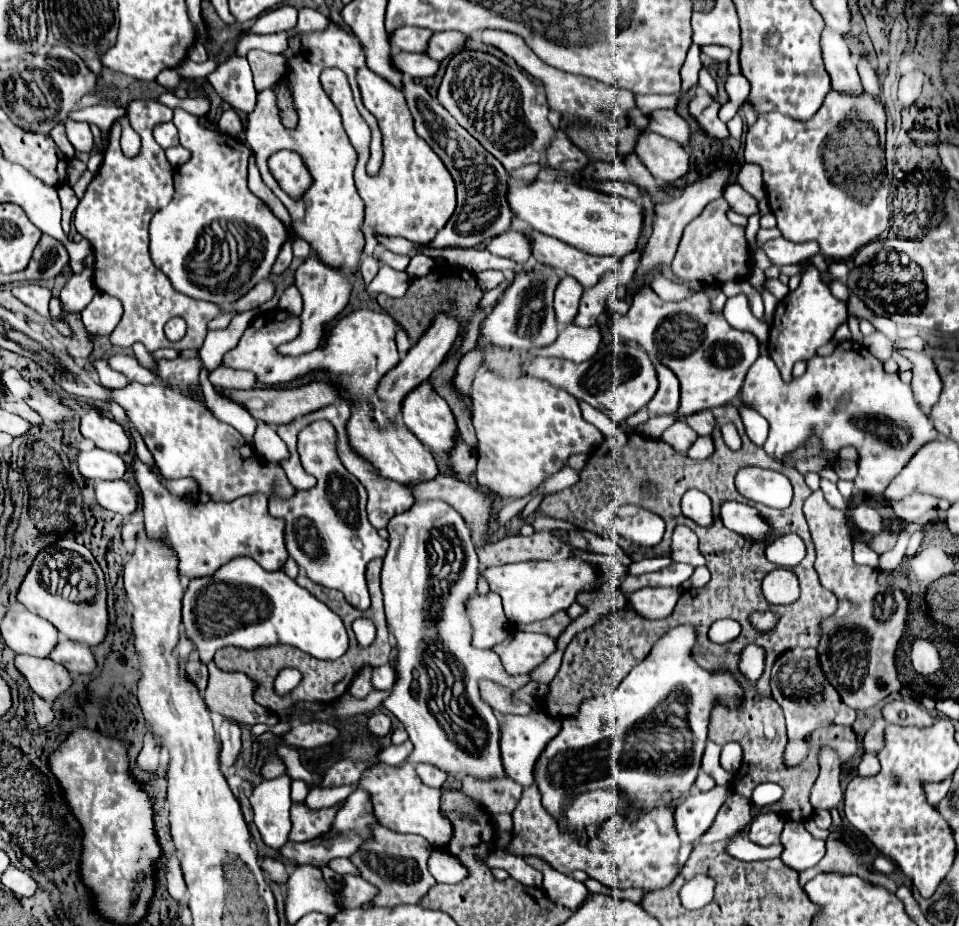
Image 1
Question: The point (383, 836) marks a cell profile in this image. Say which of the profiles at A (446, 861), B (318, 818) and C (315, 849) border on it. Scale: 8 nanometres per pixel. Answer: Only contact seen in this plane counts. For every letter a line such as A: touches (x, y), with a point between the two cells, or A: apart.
A: touches (428, 868)
B: apart
C: touches (363, 839)

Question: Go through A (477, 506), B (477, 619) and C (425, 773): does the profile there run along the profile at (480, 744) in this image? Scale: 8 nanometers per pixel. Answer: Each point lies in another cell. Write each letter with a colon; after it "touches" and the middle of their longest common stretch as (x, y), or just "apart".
A: touches (456, 511)
B: touches (472, 627)
C: touches (434, 766)

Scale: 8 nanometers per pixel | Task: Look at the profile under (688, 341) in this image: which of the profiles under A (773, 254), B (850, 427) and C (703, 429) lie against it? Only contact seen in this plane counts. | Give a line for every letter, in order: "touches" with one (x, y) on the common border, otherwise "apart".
A: apart
B: touches (745, 375)
C: touches (694, 412)

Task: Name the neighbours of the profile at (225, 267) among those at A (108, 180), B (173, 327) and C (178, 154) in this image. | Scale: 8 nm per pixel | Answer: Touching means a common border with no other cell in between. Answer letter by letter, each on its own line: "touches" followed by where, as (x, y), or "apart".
A: touches (157, 267)
B: apart
C: touches (190, 155)

